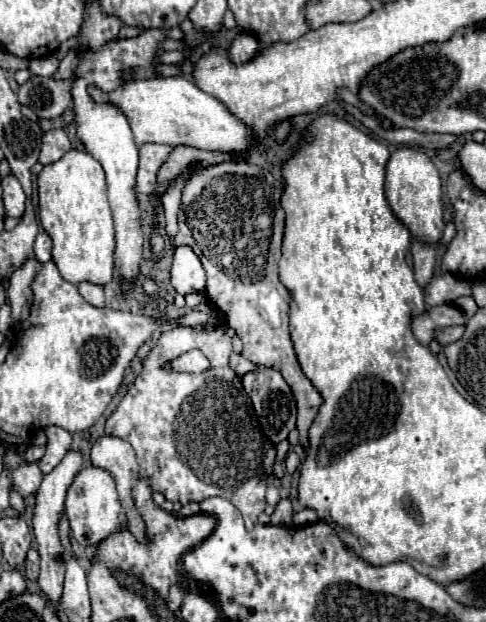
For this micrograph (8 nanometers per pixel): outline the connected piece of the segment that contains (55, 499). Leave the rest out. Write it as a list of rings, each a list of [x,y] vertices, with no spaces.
[[[67,452],[67,456],[61,460],[61,464],[43,478],[39,490],[37,490],[37,506],[35,506],[35,518],[33,518],[33,530],[35,530],[35,538],[39,544],[39,554],[41,554],[41,574],[39,574],[39,588],[43,592],[43,596],[57,604],[61,600],[63,594],[63,576],[65,576],[65,558],[63,558],[63,546],[59,542],[59,534],[57,534],[57,522],[59,516],[63,514],[63,502],[65,502],[65,492],[71,486],[75,474],[79,472],[83,464],[83,456],[81,452]]]

